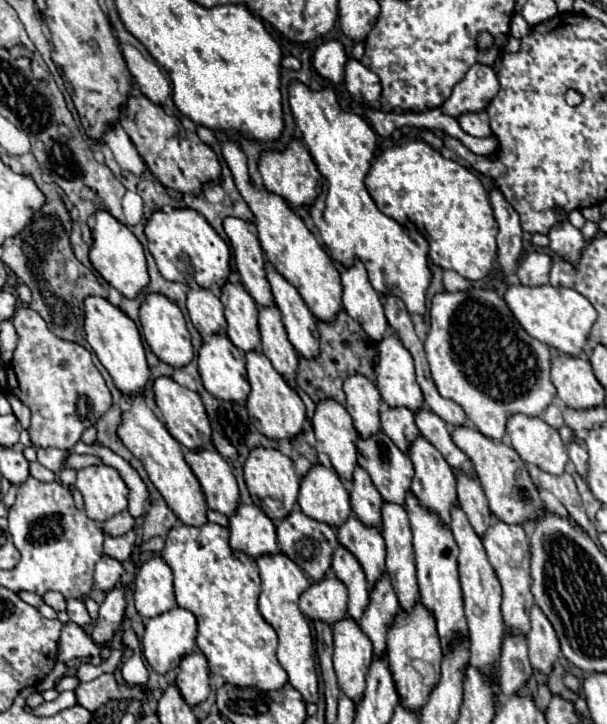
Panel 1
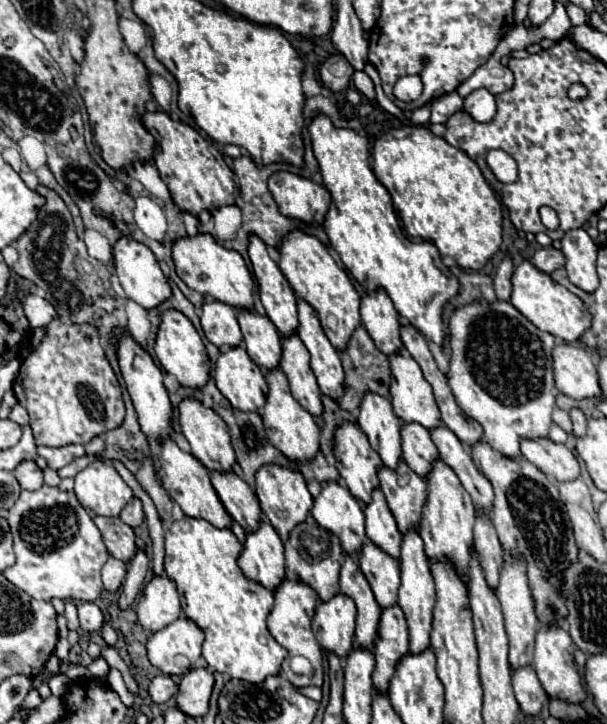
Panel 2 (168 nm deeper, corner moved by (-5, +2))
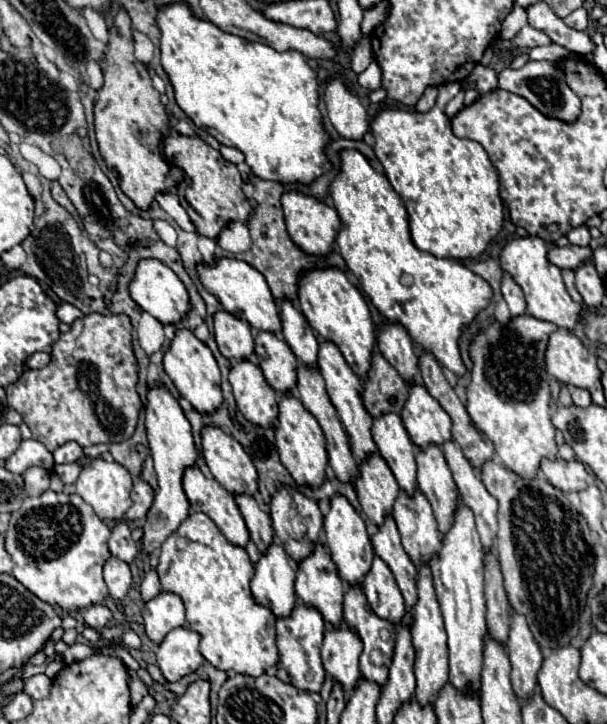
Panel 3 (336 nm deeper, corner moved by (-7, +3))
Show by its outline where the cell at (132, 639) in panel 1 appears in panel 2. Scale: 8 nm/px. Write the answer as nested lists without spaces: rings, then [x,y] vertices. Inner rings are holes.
[[[158,675],[150,684],[150,696],[156,704],[168,702],[178,692],[178,684],[168,675]]]

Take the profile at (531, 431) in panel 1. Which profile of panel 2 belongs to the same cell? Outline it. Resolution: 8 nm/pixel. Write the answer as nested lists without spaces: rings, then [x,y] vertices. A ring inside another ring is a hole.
[[[522,440],[522,456],[558,482],[570,482],[580,476],[580,464],[572,450],[552,440]]]

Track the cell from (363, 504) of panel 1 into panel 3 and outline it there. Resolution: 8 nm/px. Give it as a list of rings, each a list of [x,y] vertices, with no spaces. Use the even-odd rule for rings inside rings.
[[[388,515],[384,523],[378,527],[376,535],[372,537],[372,547],[376,555],[388,563],[396,577],[396,583],[406,601],[404,621],[408,621],[408,605],[412,605],[412,597],[416,597],[416,567],[404,551],[404,547],[400,545],[400,533],[396,529],[396,521],[392,515]]]

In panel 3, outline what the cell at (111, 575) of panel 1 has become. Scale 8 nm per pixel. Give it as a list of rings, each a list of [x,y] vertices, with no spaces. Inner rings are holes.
[[[110,557],[104,563],[104,581],[108,585],[108,591],[114,599],[120,599],[128,593],[130,583],[132,583],[132,575],[130,575],[130,567],[126,561],[118,559],[118,557]]]

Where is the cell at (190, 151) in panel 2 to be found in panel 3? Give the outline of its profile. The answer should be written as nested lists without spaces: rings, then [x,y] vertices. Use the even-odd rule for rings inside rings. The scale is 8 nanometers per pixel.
[[[168,135],[164,139],[164,153],[168,161],[184,171],[182,181],[176,185],[178,197],[186,203],[186,213],[200,235],[216,239],[220,229],[230,221],[244,221],[252,211],[244,191],[242,177],[234,163],[224,161],[218,149],[204,143],[200,137],[184,137],[184,135]]]

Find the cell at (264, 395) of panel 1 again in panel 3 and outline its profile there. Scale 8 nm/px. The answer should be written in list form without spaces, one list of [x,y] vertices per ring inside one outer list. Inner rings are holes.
[[[280,393],[278,399],[278,423],[276,423],[276,449],[280,455],[282,465],[290,471],[290,475],[296,479],[296,483],[306,483],[306,485],[322,485],[326,477],[326,465],[328,465],[328,455],[324,447],[324,433],[314,419],[314,415],[304,409],[302,401],[296,399],[292,393]]]

